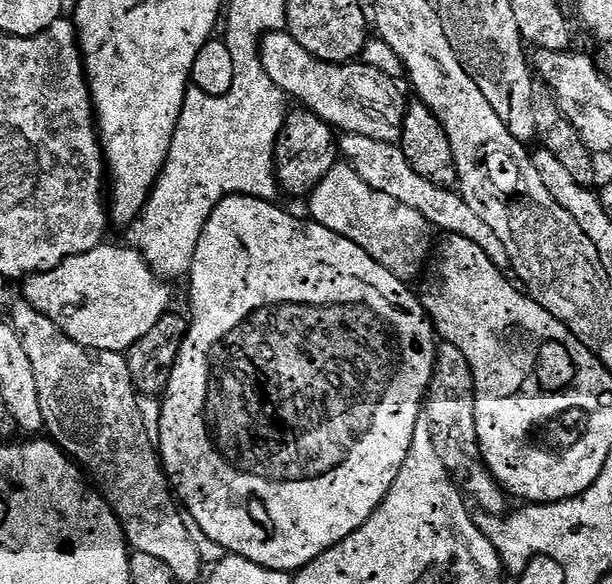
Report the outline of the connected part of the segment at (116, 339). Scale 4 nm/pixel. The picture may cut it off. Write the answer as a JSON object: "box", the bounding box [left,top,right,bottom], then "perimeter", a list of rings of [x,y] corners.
{"box":[22,243,172,354],"perimeter":[[[101,243],[82,255],[74,255],[66,259],[58,267],[45,273],[33,273],[23,282],[22,296],[30,302],[35,309],[46,319],[50,319],[74,343],[87,349],[97,349],[98,352],[110,351],[111,353],[127,354],[128,348],[142,335],[146,335],[156,326],[158,319],[169,312],[172,293],[167,289],[165,282],[157,277],[156,273],[148,266],[144,254],[139,248],[127,249],[124,245],[108,245]]]}

